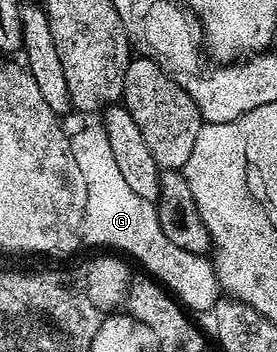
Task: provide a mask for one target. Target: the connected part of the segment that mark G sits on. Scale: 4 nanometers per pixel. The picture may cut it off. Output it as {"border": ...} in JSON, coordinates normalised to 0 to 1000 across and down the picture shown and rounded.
{"border":[[[372,349],[318,352],[274,378],[264,372],[253,426],[296,494],[296,517],[310,517],[310,597],[292,648],[300,690],[462,716],[556,795],[621,830],[668,878],[736,892],[769,881],[801,835],[769,747],[740,724],[664,713],[614,688],[585,656],[560,577],[498,560],[440,506]]]}

